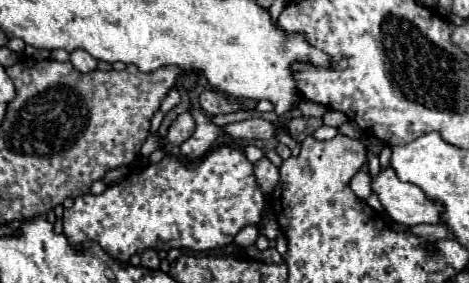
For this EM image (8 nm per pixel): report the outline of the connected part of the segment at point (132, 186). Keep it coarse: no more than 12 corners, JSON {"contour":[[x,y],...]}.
{"contour":[[243,152],[167,154],[63,214],[121,262],[259,226]]}

